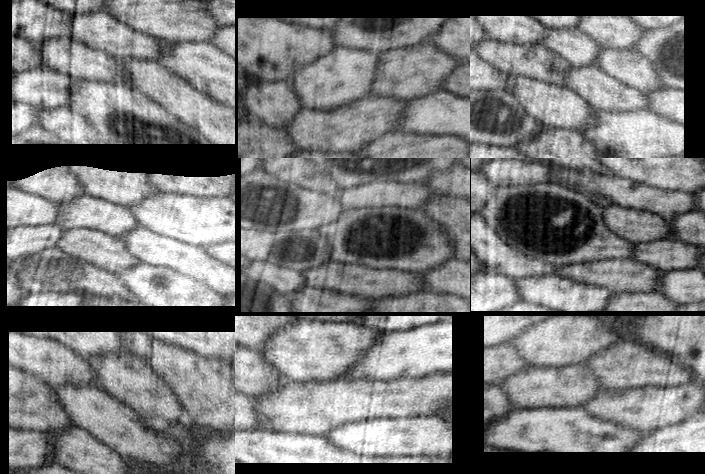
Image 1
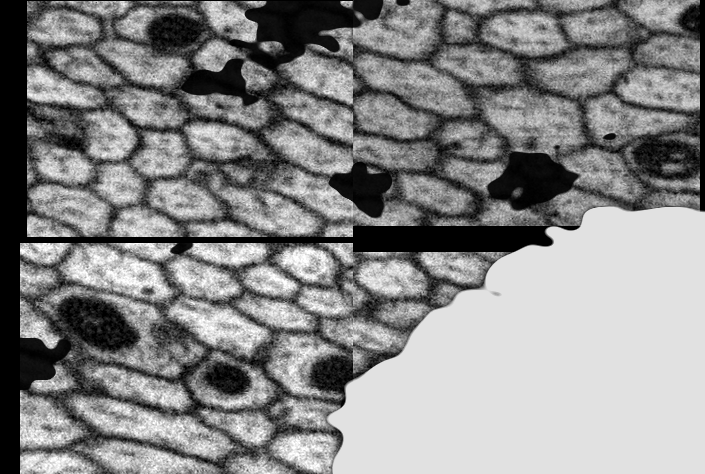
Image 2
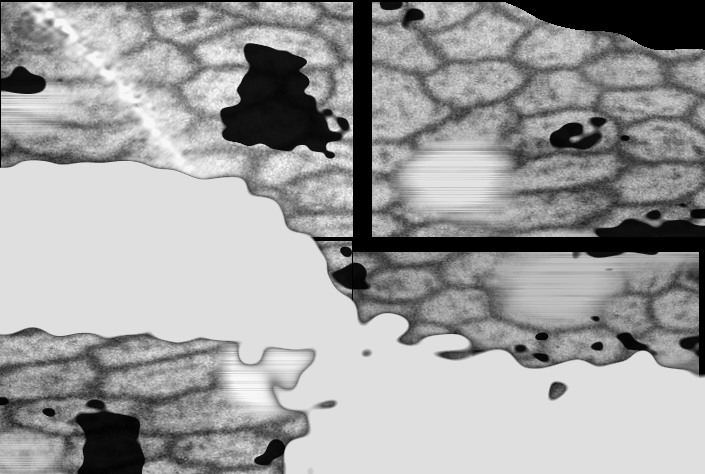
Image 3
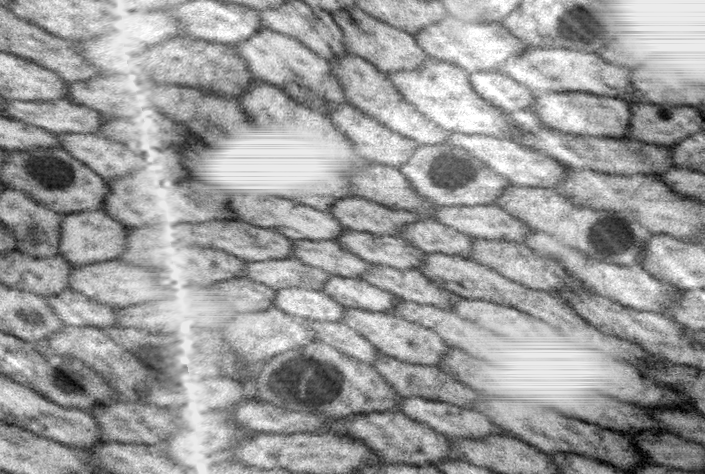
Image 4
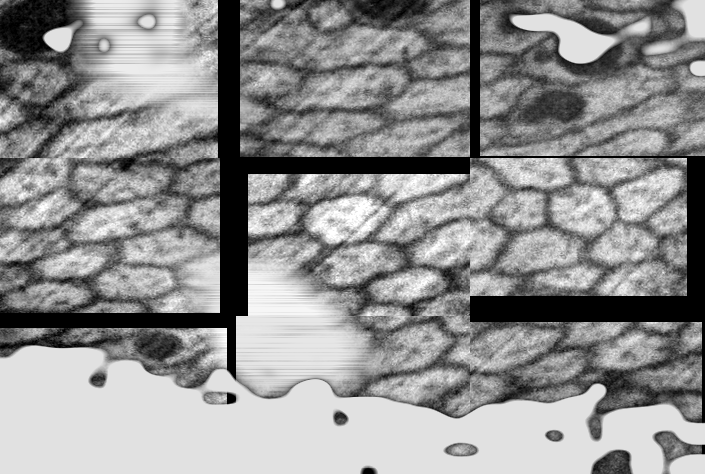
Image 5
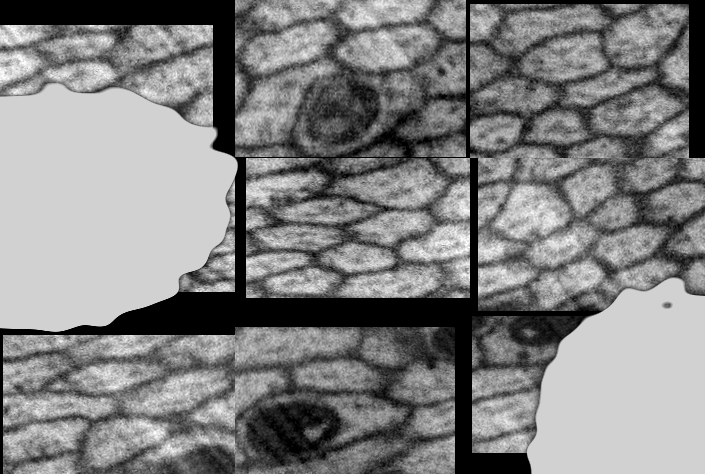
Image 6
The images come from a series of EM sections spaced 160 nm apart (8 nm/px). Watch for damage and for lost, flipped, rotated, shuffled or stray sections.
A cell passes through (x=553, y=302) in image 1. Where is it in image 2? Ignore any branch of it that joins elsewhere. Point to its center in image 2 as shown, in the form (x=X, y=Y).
(x=312, y=265)

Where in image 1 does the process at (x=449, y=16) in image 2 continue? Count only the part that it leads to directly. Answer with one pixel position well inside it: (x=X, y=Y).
(x=277, y=103)

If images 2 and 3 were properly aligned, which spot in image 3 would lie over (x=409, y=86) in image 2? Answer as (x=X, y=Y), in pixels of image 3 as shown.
(x=392, y=161)

